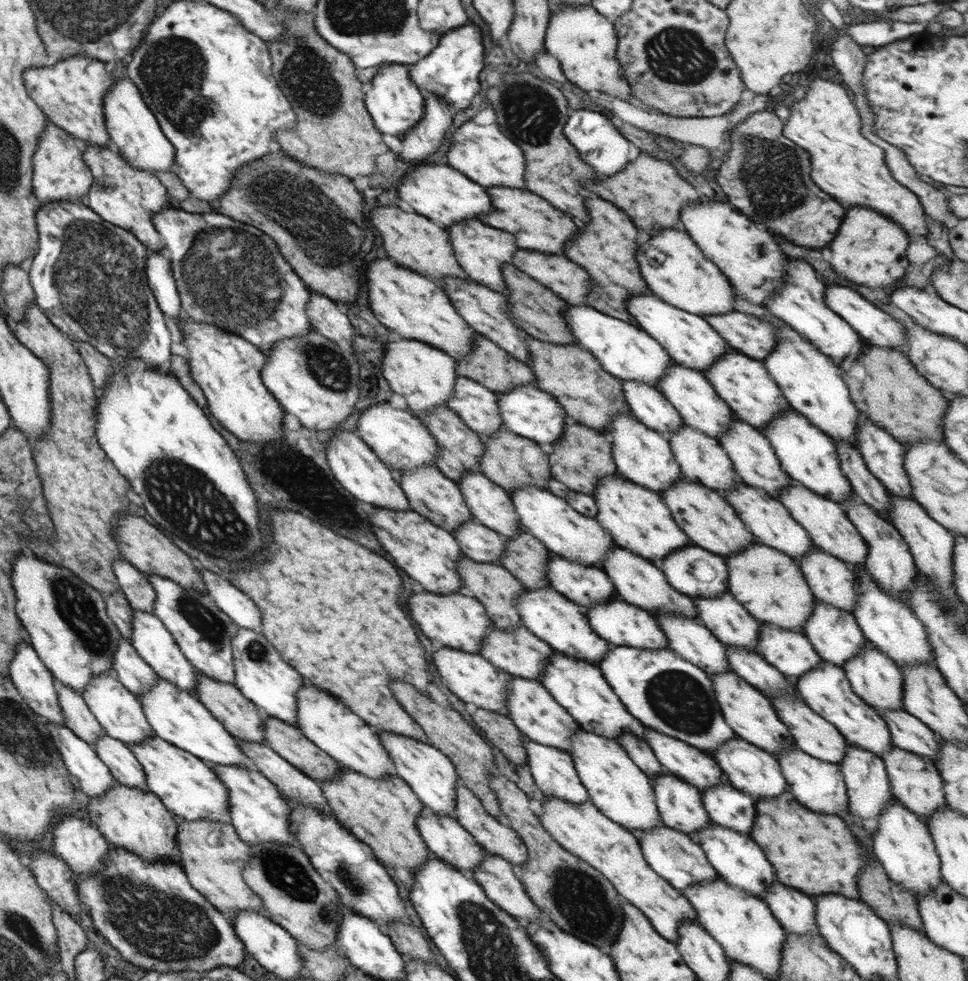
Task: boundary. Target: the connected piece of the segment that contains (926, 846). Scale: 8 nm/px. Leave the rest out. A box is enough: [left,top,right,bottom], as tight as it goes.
[872,798,944,896]

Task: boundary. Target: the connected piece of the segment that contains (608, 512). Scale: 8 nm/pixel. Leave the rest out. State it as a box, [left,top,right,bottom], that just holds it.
[593,474,690,564]

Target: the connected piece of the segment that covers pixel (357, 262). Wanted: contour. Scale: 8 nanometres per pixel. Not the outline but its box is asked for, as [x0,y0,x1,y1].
[177,152,375,305]

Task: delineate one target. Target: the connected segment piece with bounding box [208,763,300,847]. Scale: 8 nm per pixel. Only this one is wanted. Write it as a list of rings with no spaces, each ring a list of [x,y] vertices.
[[[208,763],[214,767],[224,786],[230,790],[231,825],[235,827],[240,839],[248,844],[267,845],[276,842],[280,846],[297,846],[296,839],[290,831],[290,809],[283,800],[280,789],[268,780],[259,770],[237,767],[236,765],[219,765]]]

